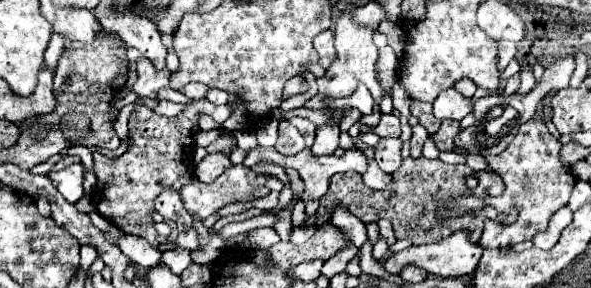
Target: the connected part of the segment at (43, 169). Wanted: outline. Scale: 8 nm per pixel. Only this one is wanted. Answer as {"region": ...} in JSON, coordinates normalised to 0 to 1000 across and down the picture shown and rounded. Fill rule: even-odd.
{"region":[[[91,538],[81,559],[58,576],[51,594],[59,608],[80,608],[86,594],[83,587],[86,587],[98,559],[102,559],[105,545],[108,545],[108,538]]]}

